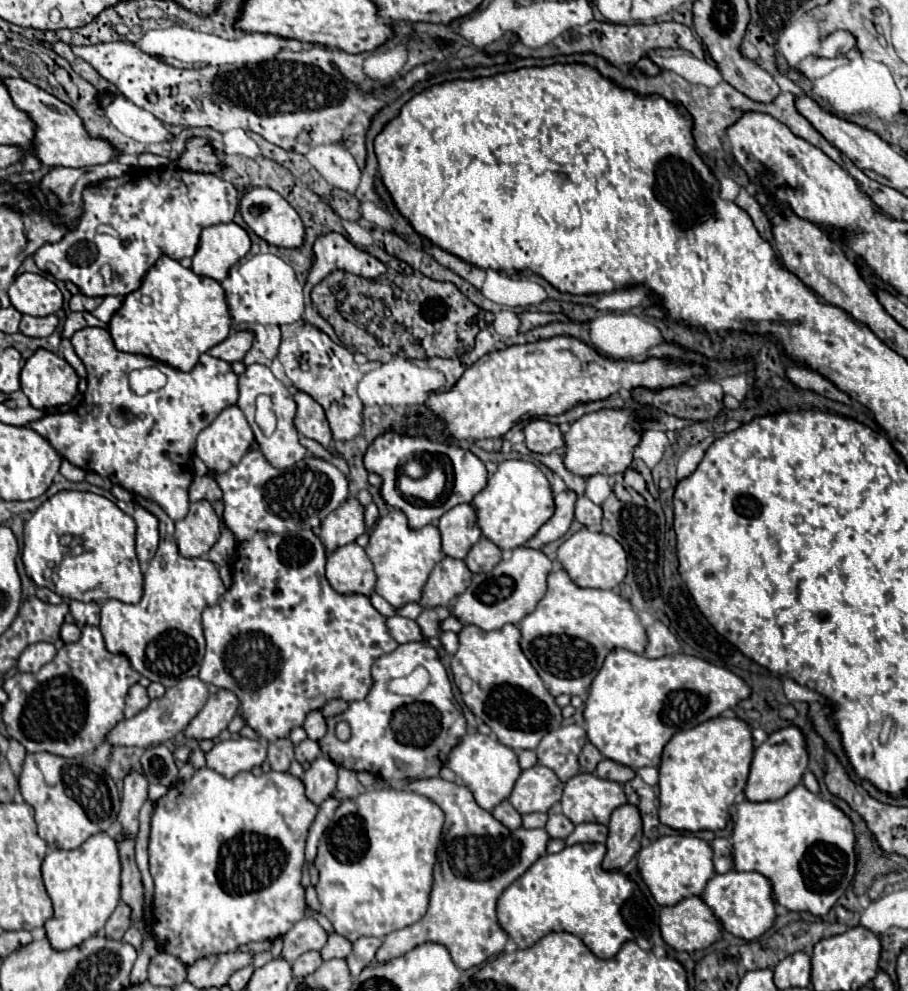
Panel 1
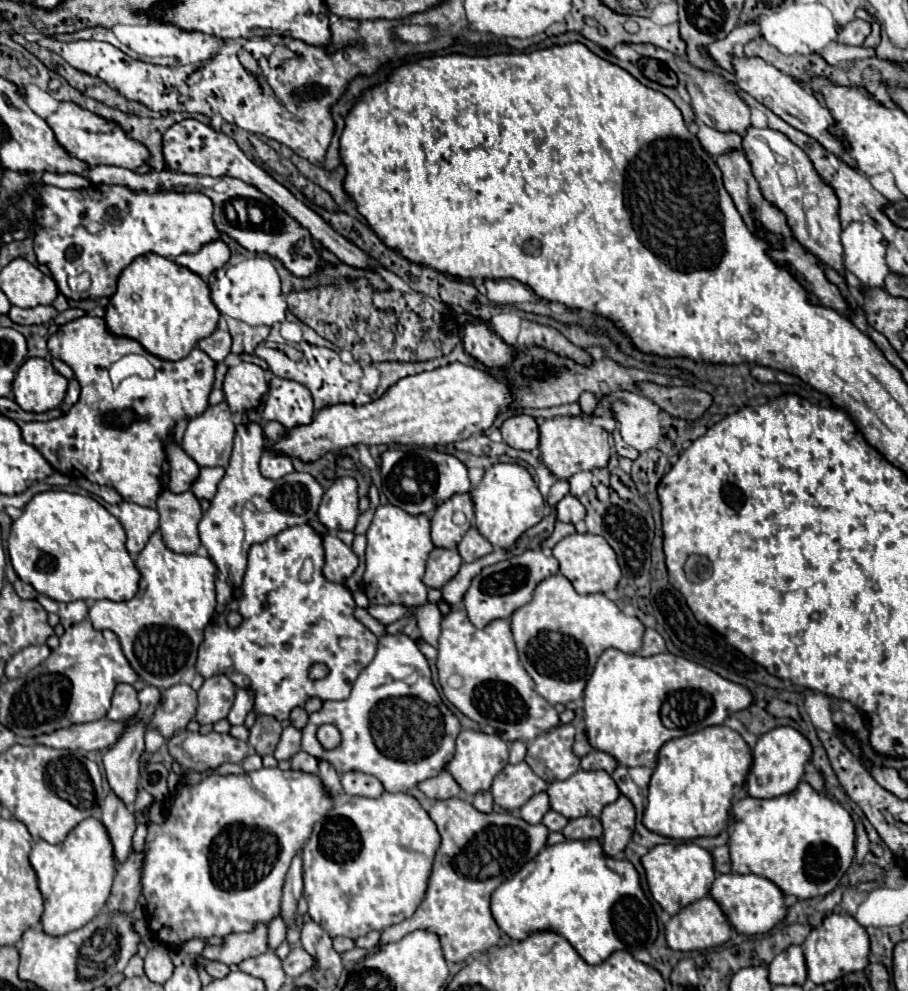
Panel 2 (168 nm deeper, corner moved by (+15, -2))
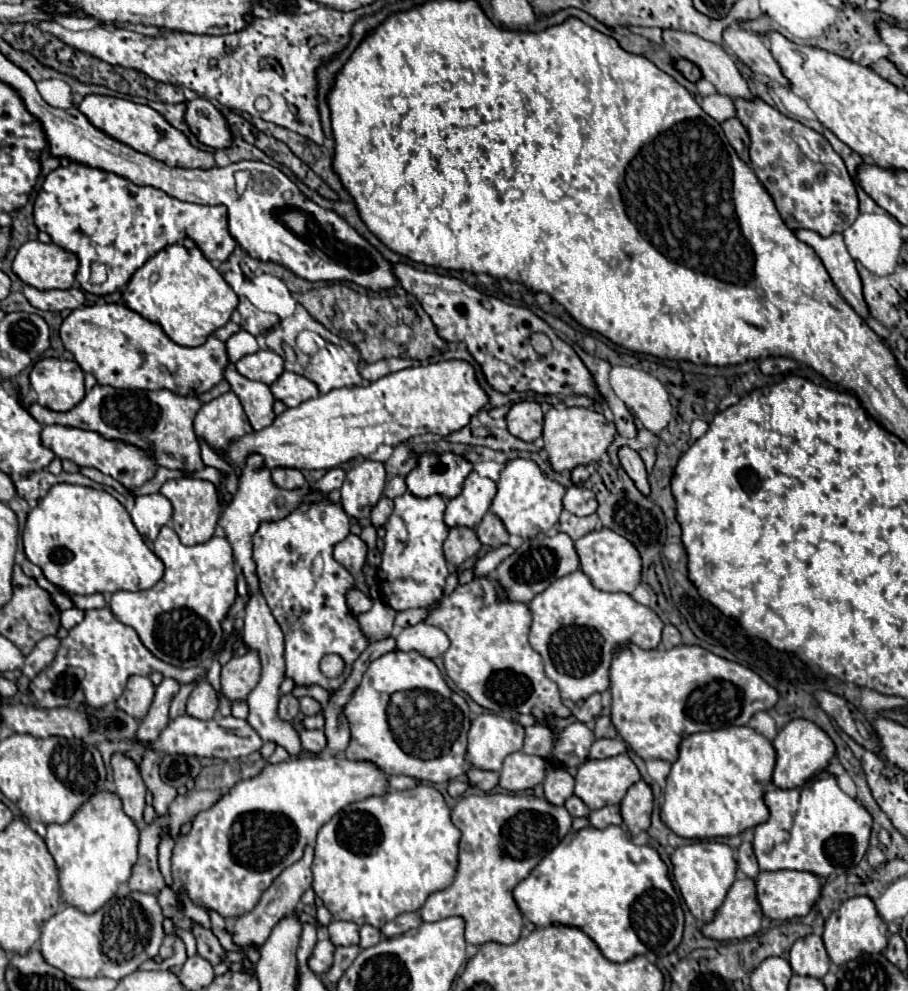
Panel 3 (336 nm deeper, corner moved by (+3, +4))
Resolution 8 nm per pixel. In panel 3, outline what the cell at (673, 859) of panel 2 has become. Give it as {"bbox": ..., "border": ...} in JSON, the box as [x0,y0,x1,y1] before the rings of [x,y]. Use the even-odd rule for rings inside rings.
{"bbox":[670,842,736,924],"border":[[[694,842],[674,850],[670,856],[674,864],[674,880],[690,908],[690,912],[700,920],[698,924],[708,924],[714,920],[718,908],[722,906],[728,888],[736,880],[736,860],[734,850],[722,842]]]}

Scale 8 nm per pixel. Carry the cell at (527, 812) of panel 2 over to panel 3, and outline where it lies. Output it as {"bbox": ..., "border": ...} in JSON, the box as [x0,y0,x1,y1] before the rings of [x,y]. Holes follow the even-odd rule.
{"bbox":[544,768,574,806],"border":[[[564,768],[550,770],[544,780],[544,792],[548,802],[562,806],[564,800],[568,800],[574,794],[574,776],[570,776]]]}

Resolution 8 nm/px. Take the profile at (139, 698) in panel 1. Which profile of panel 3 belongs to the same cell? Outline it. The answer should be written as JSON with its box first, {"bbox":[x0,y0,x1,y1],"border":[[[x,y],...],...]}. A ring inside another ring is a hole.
{"bbox":[116,676,156,720],"border":[[[130,676],[124,694],[116,700],[118,708],[122,708],[126,714],[142,720],[148,714],[148,708],[152,706],[156,686],[148,676]]]}

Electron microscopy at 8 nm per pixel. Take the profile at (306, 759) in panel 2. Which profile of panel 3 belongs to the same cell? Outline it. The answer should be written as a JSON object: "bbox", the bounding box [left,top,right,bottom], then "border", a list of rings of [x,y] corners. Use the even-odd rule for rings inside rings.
{"bbox":[300,728,326,754],"border":[[[302,728],[300,730],[300,740],[302,740],[302,748],[304,750],[310,750],[314,754],[320,754],[326,748],[324,730],[308,730],[308,728]]]}

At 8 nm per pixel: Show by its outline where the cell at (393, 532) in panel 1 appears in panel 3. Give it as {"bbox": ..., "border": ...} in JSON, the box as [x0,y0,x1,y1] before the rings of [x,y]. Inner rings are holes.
{"bbox":[378,492,448,610],"border":[[[410,492],[394,498],[394,512],[386,522],[382,564],[378,566],[378,586],[382,598],[394,610],[426,608],[436,602],[446,586],[448,564],[444,560],[442,544],[448,536],[448,526],[444,524],[446,502],[442,496],[418,498]]]}

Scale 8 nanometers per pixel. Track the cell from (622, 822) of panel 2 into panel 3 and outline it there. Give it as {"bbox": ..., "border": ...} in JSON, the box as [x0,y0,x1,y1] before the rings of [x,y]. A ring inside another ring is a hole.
{"bbox":[620,780,654,834],"border":[[[638,780],[632,784],[624,800],[620,802],[622,808],[622,818],[630,834],[640,834],[650,826],[650,812],[654,808],[654,796],[650,786],[644,780]]]}

